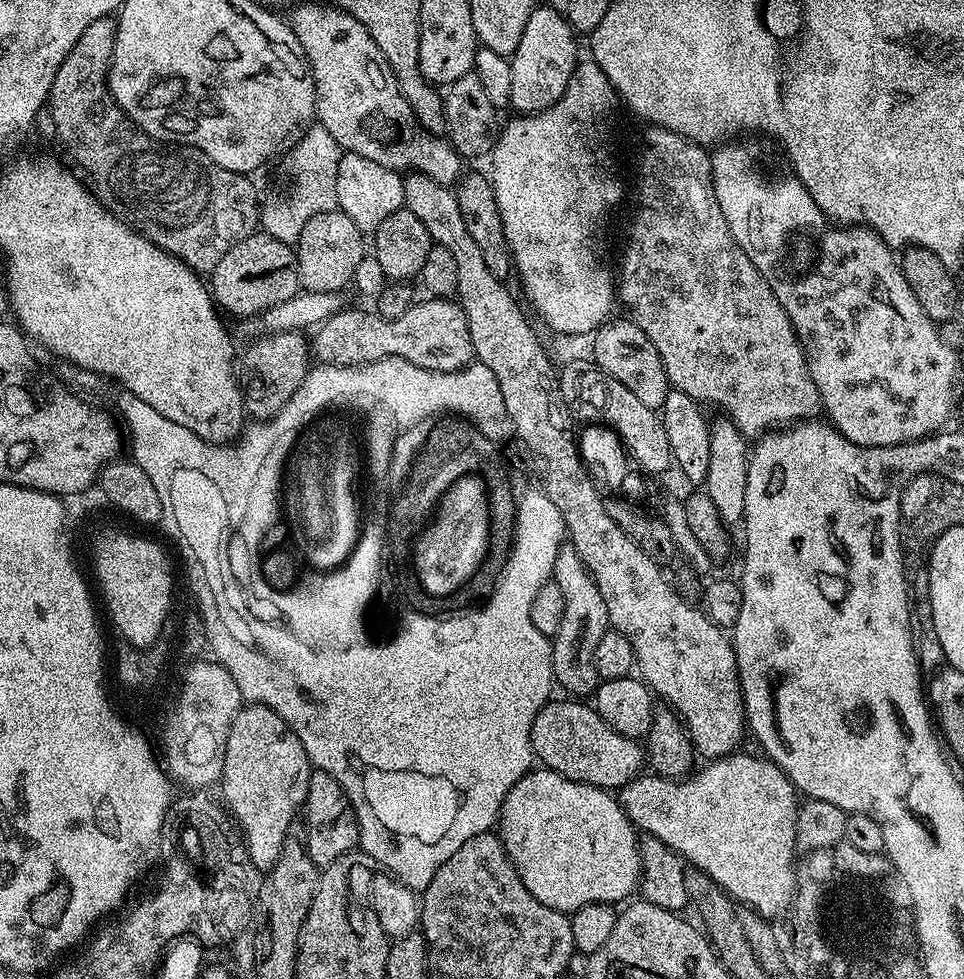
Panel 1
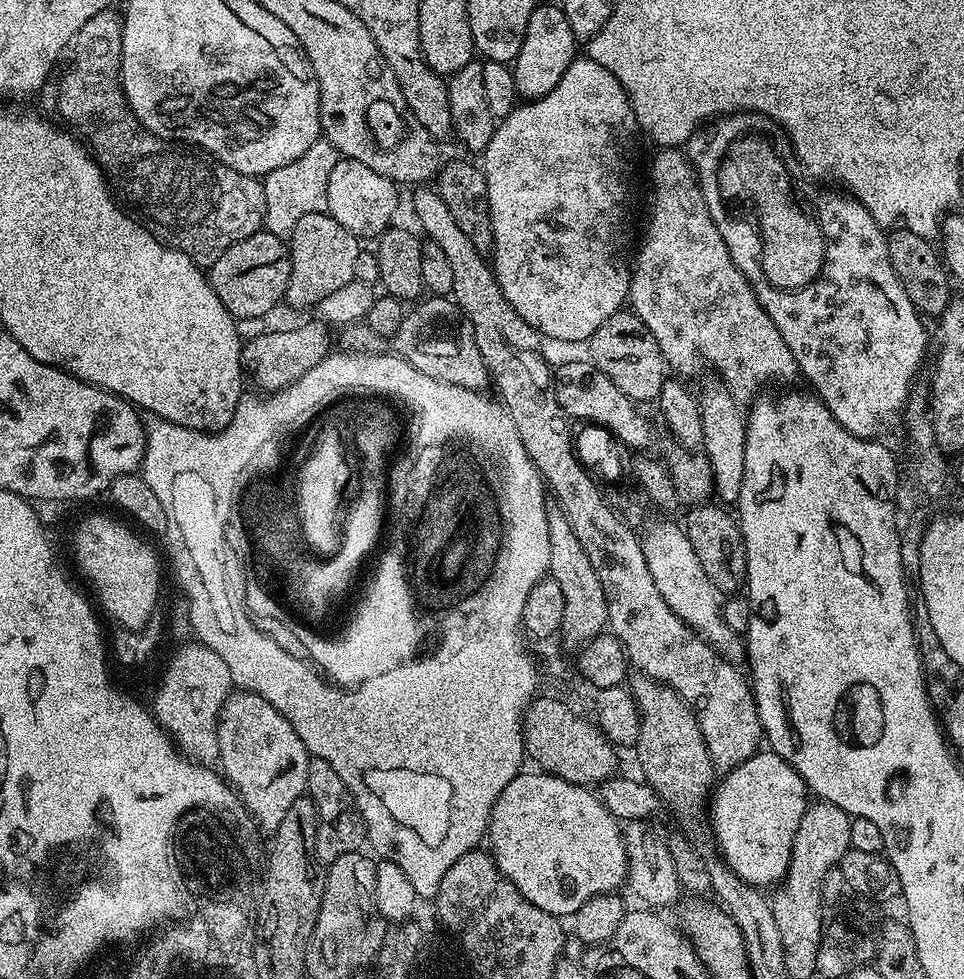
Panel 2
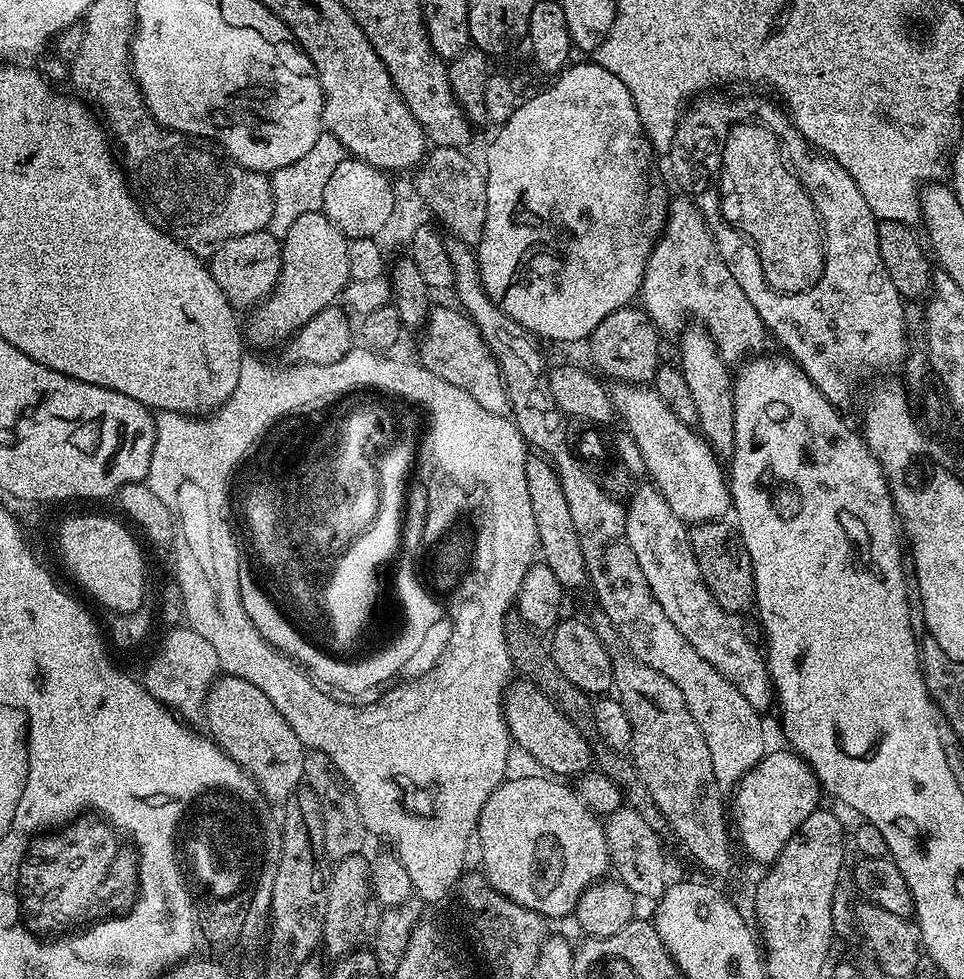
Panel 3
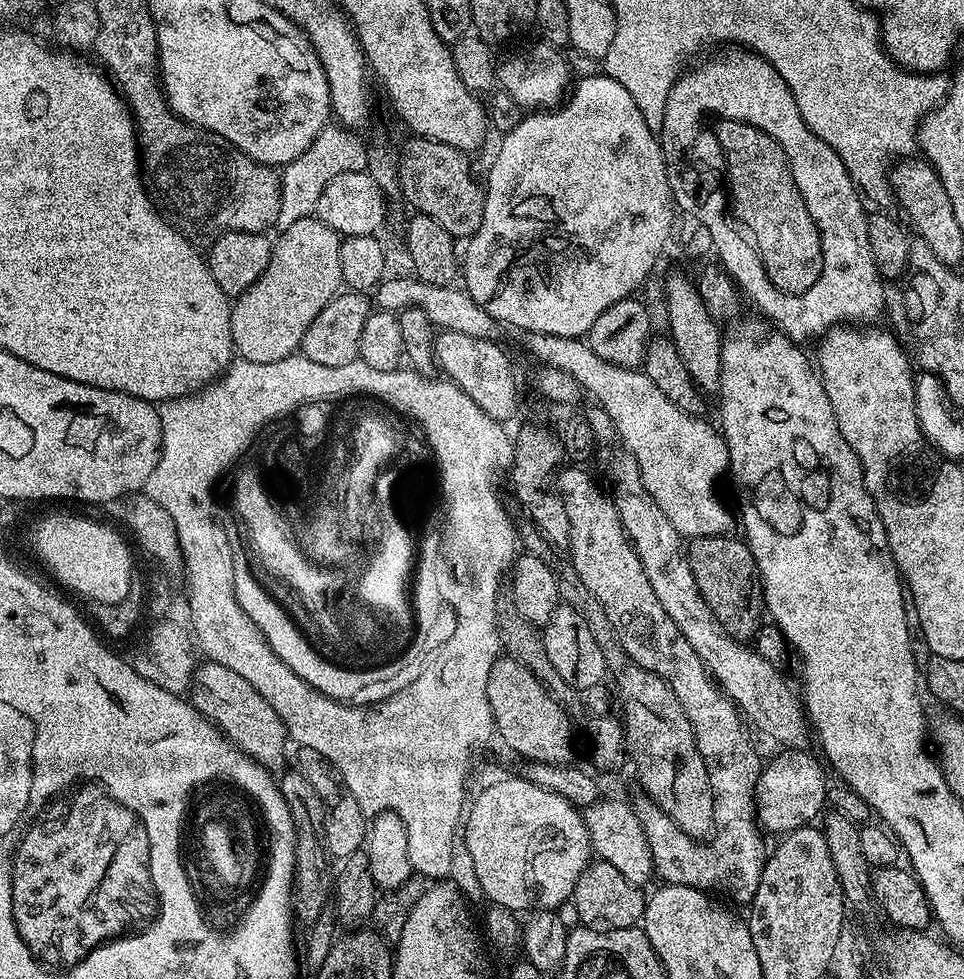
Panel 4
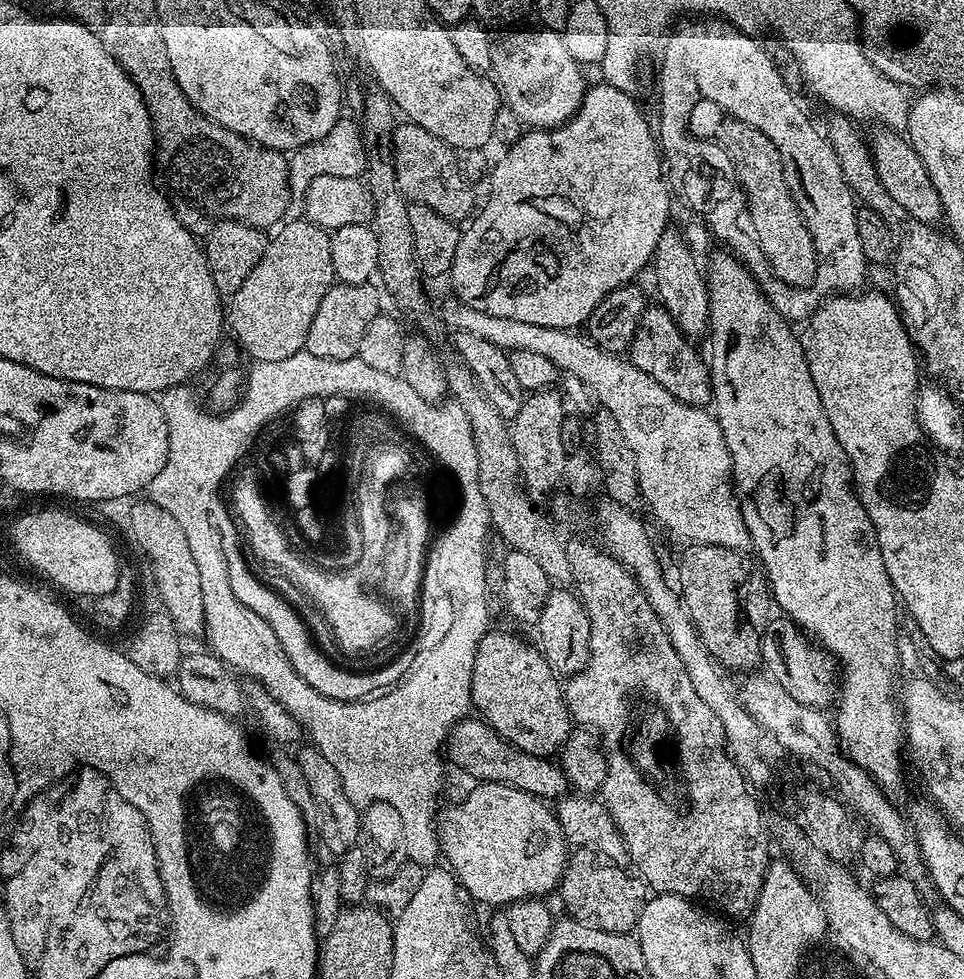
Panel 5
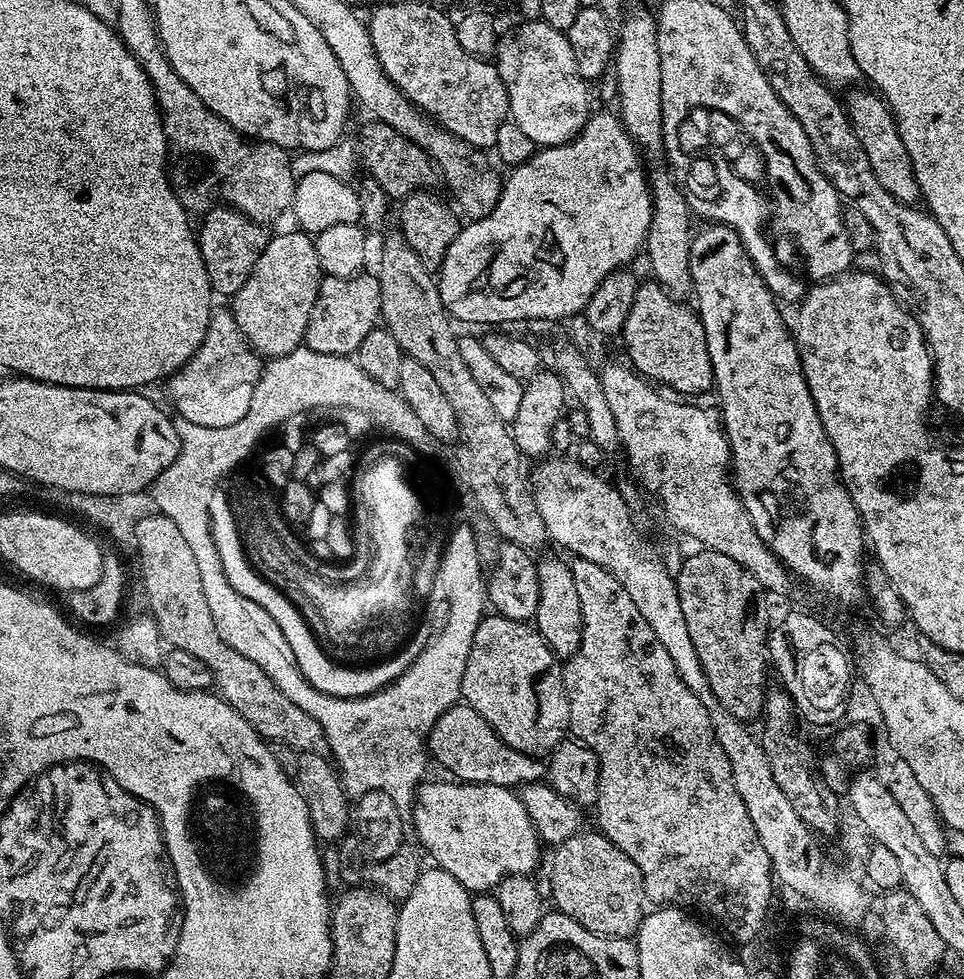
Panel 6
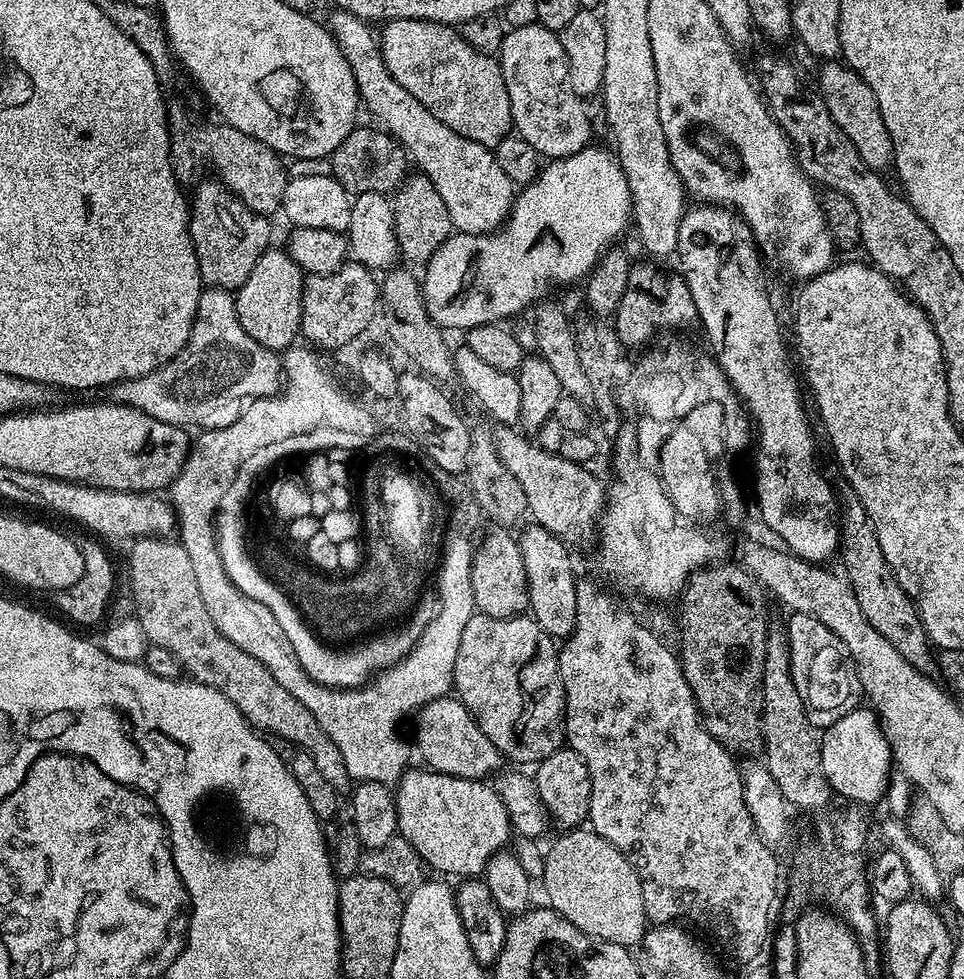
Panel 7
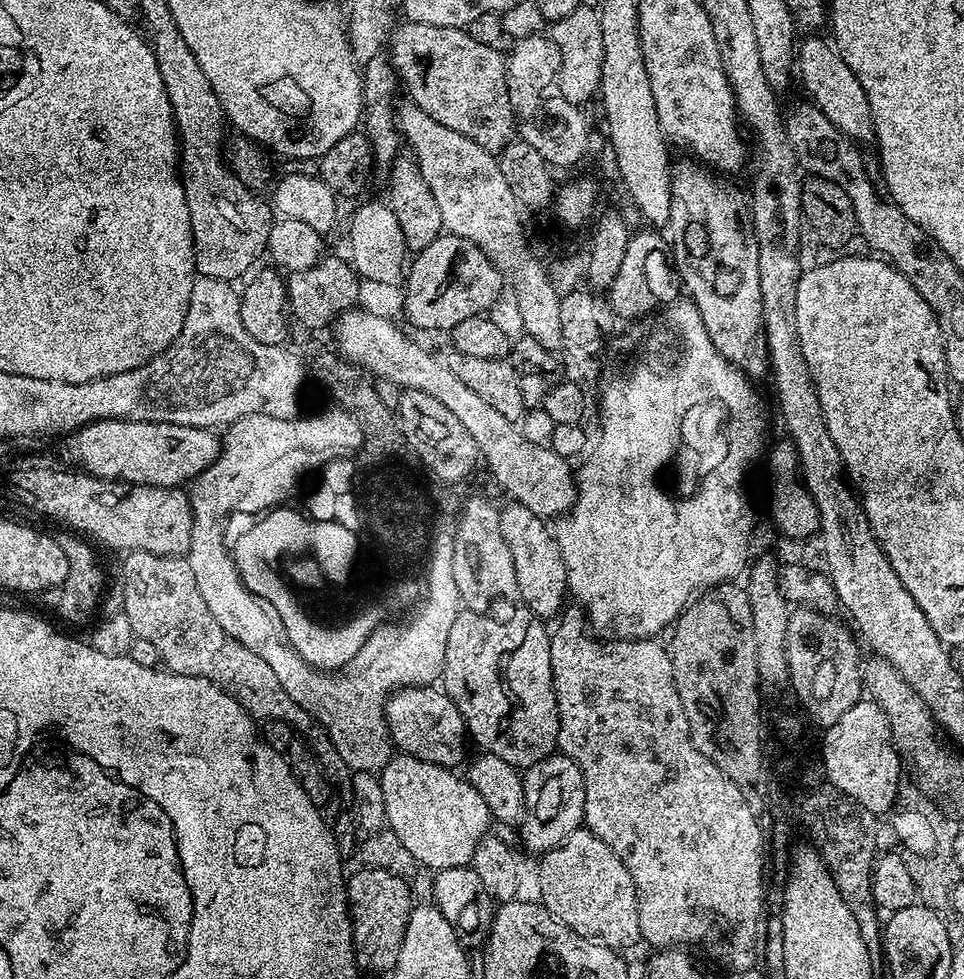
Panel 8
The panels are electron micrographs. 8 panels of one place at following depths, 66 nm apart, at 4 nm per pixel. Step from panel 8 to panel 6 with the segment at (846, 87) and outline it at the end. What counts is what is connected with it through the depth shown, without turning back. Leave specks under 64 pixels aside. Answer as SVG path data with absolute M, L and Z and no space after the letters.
M853 89L854 92L850 93L847 99L845 98L844 107L851 128L863 152L866 153L867 161L870 162L870 170L874 170L874 178L878 178L884 189L890 190L890 194L898 198L898 202L915 205L921 199L918 178L912 173L910 154L906 154L901 135L898 134L896 120L882 96L872 90L866 92L858 89Z

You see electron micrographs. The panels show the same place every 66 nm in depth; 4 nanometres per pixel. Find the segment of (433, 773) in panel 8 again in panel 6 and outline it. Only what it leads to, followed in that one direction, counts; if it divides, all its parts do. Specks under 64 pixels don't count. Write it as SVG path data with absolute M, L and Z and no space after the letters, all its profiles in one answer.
M451 779L430 780L417 787L410 815L421 846L436 859L433 860L435 867L446 870L446 874L454 874L454 878L458 878L458 882L462 882L462 886L472 894L491 893L508 876L535 873L542 841L536 834L530 814L526 814L526 806L522 806L519 795L513 789L493 784L453 782Z

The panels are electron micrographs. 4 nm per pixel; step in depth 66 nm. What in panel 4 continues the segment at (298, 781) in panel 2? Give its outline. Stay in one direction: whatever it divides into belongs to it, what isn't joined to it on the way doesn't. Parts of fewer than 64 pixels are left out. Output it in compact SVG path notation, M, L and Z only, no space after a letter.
M210 659L197 663L196 673L192 676L190 703L263 768L276 774L285 767L284 751L290 748L290 737L282 718L278 718L274 706L270 706L246 678L230 670L230 666L222 666L217 660Z

